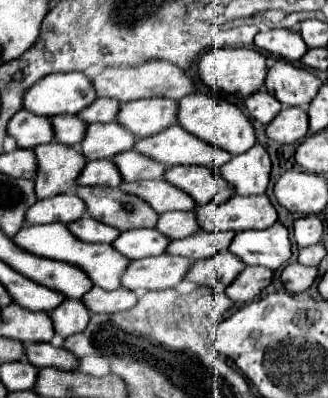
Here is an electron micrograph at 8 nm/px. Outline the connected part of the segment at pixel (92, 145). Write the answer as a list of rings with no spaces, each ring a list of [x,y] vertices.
[[[113,121],[105,125],[87,125],[87,133],[77,149],[81,149],[87,161],[95,161],[109,159],[121,151],[133,149],[133,145],[133,133],[125,133],[125,129]]]

